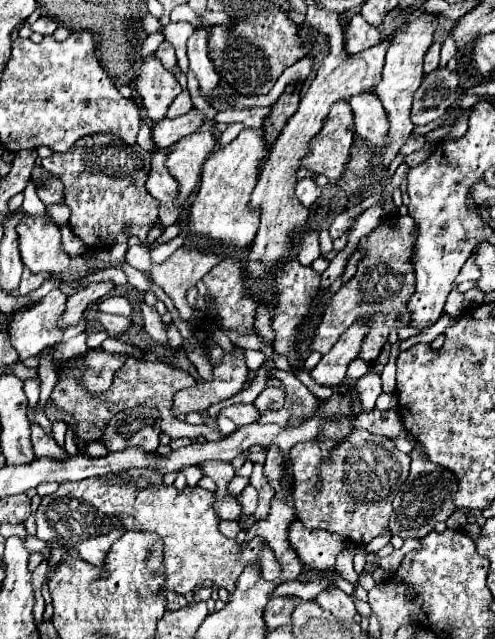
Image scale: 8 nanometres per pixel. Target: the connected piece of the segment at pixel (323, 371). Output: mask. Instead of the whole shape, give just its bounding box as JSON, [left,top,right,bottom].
[310,320,368,386]

